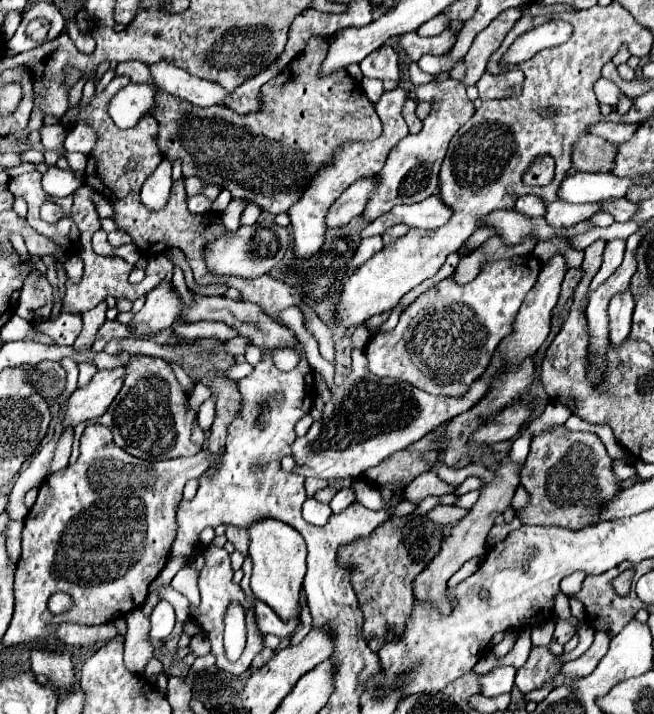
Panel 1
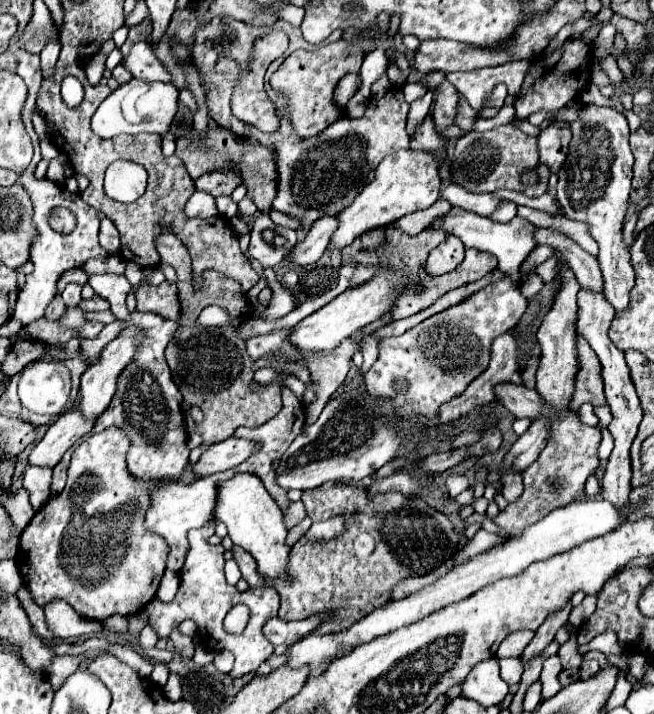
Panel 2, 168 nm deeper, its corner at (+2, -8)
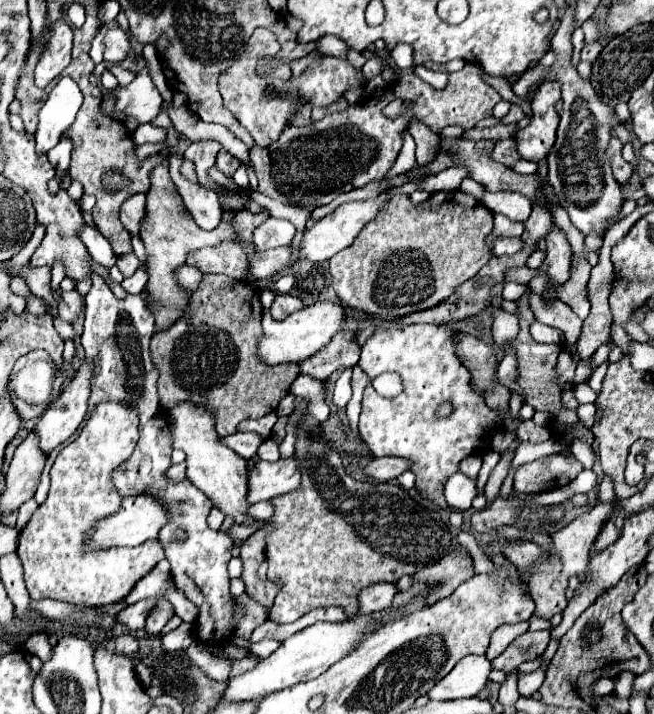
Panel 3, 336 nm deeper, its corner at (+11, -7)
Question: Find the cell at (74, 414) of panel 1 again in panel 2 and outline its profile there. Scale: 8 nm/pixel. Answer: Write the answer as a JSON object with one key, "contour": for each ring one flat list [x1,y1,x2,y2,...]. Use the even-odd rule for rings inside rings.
{"contour":[[70,410,62,416,58,416,56,422,50,424,48,432,44,438,36,444,36,448,30,454,30,464,32,466,44,466,44,468,54,468,62,454,84,434,92,430,94,422,88,418,82,418,78,410]]}

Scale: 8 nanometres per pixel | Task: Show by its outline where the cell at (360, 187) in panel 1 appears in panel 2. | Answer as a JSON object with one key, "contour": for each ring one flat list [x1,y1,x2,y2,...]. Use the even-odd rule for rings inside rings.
{"contour":[[326,216,326,218,316,220,312,224,312,230,308,230,304,242,296,244,290,252,290,258,292,258,294,266,302,268,302,266,314,264,324,254,324,250,328,248,330,234,334,232,334,226,338,226,336,216,332,216,332,218]]}

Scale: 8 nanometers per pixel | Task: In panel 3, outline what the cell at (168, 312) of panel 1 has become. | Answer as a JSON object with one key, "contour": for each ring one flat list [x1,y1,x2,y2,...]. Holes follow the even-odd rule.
{"contour":[[83,361,77,369,73,381,63,389,59,399,55,399,35,425,35,433,41,439,41,449,51,453,57,445,69,439,87,415,89,401,89,381,93,379,93,361]]}

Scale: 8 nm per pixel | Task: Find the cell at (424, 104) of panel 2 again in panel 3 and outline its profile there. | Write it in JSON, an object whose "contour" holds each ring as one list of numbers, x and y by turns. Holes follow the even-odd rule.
{"contour":[[407,131,403,135,403,149,401,149,395,165,391,167,391,171,385,177,395,177,395,175,401,175,401,173,407,173,413,167,415,167,415,141,413,141,411,133]]}

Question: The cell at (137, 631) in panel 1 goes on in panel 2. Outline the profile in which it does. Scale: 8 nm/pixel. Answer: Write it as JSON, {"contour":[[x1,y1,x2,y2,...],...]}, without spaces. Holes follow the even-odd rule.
{"contour":[[114,614,114,616,110,616,110,618,106,618,104,622,100,622,104,628,108,628,108,630,126,630,128,628,128,620,124,618,124,616,120,616,120,614]]}

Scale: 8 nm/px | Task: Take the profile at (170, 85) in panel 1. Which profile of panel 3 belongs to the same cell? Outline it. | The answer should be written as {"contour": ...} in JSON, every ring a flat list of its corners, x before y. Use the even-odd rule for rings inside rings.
{"contour":[[111,29,107,35,105,35,105,61,109,63,121,63,127,59,131,51,131,43,129,43,129,37,123,29]]}

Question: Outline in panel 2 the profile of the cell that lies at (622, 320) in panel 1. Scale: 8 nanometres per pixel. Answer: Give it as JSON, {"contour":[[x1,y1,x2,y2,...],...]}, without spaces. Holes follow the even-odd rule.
{"contour":[[580,106,578,118,570,122,572,140,568,156,558,170,556,198,570,220,588,224,590,236,598,242,598,262,604,276,604,296,616,308,626,310,634,286,634,268,630,266,630,248,622,238,622,224,628,212,632,192,632,150,628,146,628,120,612,106]]}

